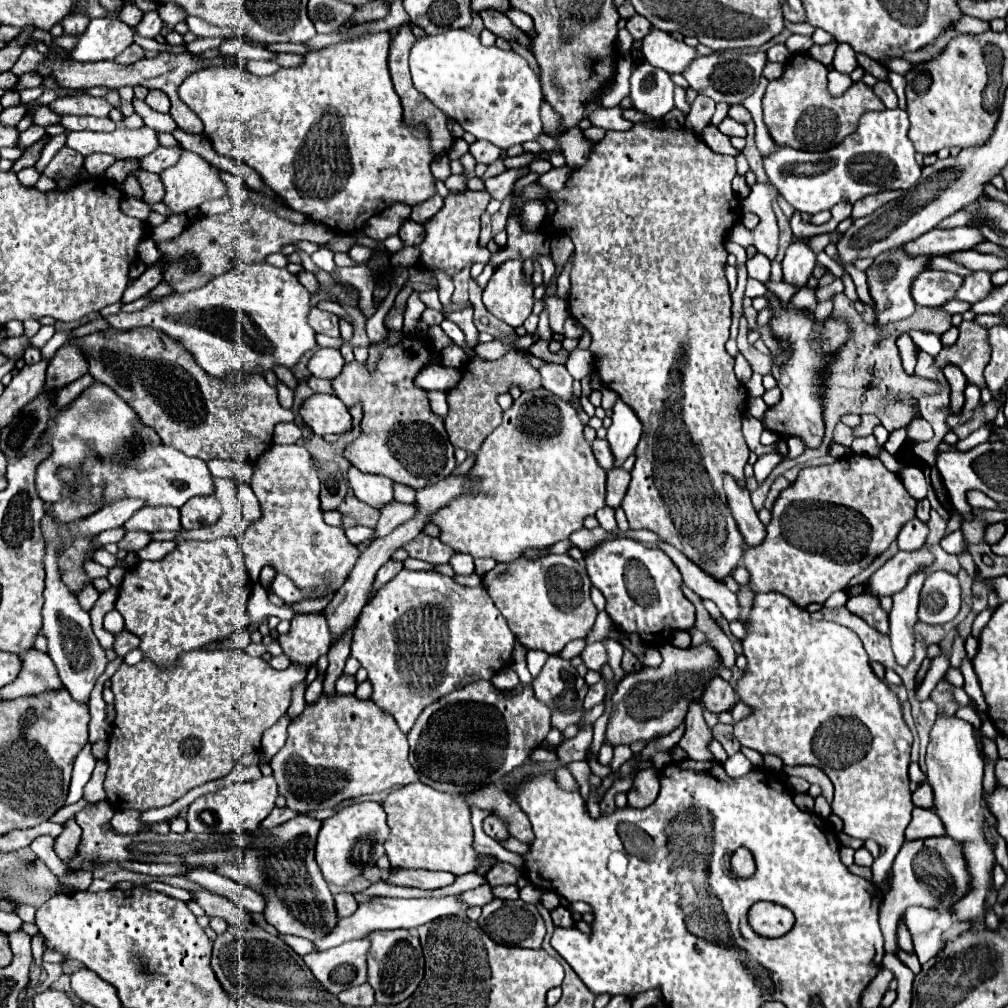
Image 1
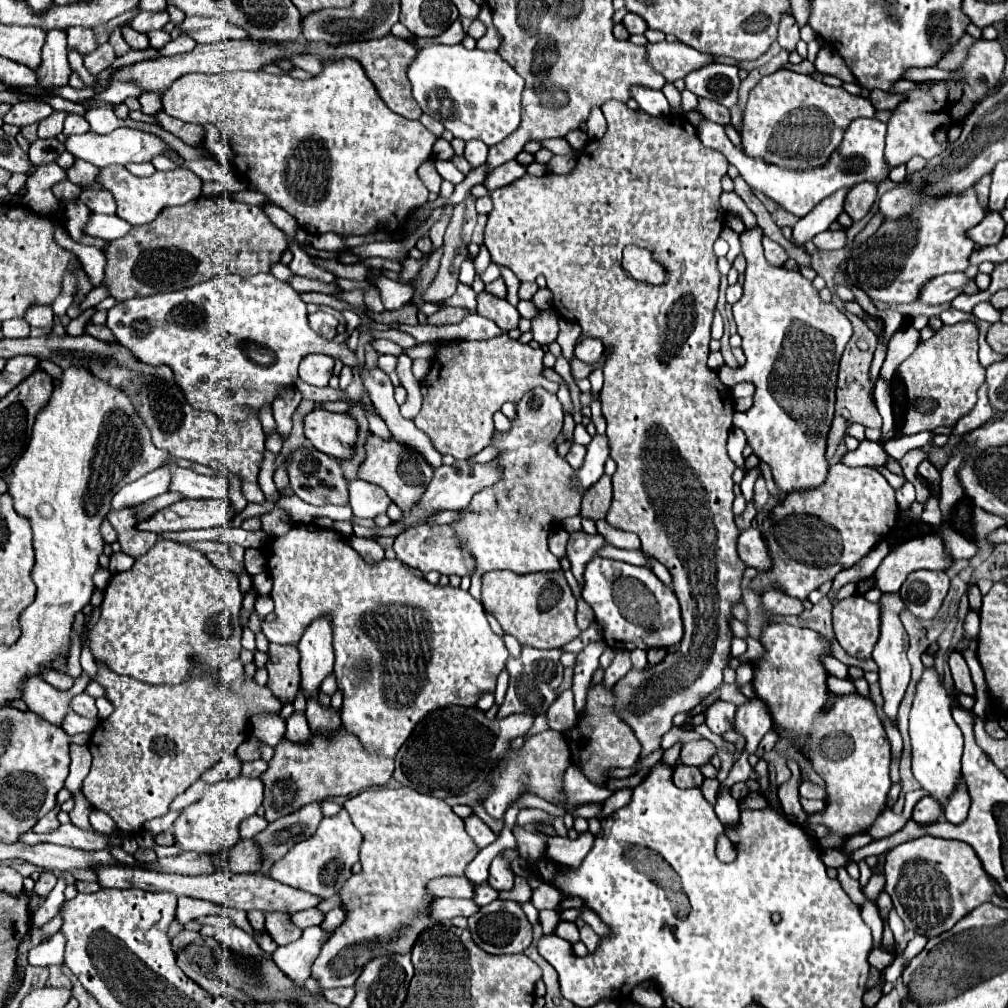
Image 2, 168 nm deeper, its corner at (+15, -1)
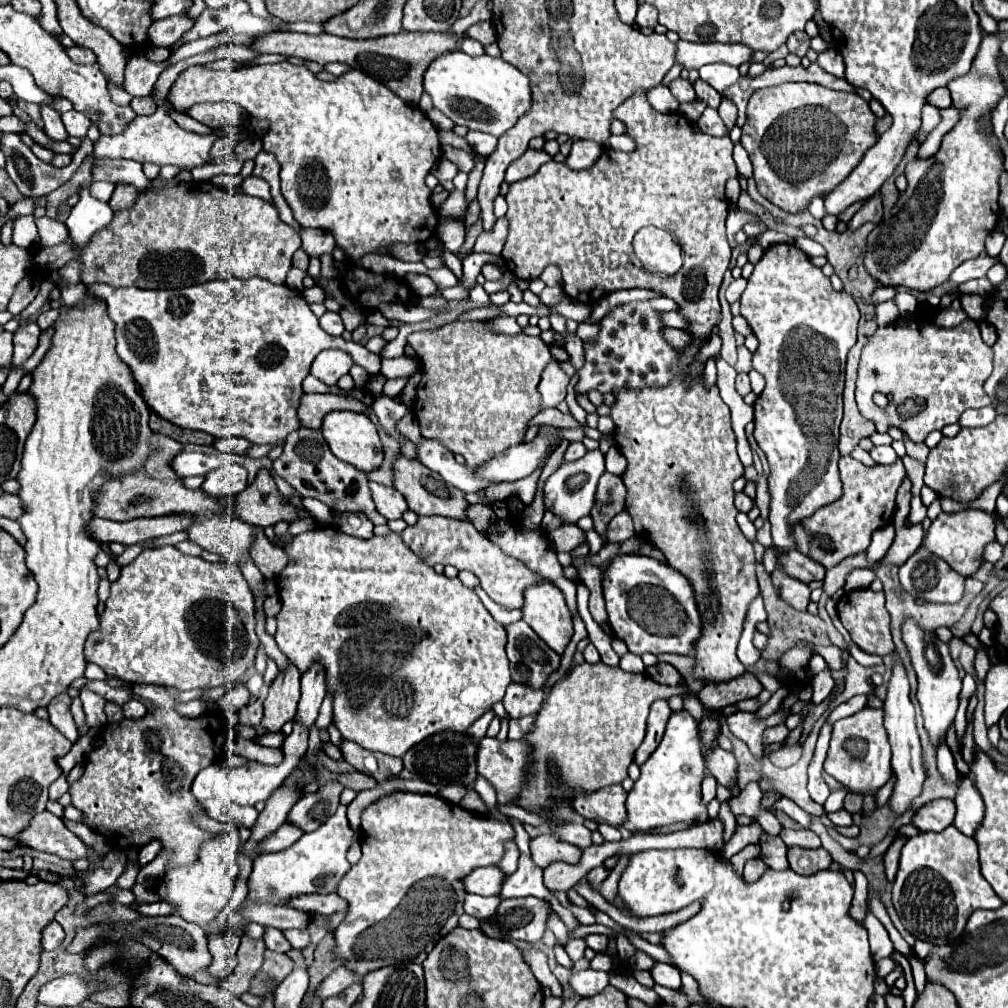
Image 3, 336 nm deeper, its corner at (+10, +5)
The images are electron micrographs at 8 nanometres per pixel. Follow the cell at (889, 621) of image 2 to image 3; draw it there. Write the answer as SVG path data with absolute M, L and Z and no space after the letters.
M894 651L892 653L894 659L894 667L892 667L892 675L890 681L886 685L888 695L884 701L884 727L888 731L888 739L892 745L892 771L896 773L896 785L894 785L894 793L890 797L890 805L896 813L904 813L906 807L910 805L910 801L920 795L922 791L922 783L924 783L924 771L922 771L922 753L920 753L920 739L916 733L916 723L914 723L914 707L910 703L910 683L908 683L908 675L906 675L906 667L900 659L900 655Z

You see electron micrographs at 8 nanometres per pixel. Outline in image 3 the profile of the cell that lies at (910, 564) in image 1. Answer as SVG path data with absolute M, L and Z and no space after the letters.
M966 509L960 513L940 513L932 521L928 533L924 535L920 549L928 549L932 555L938 555L940 559L944 559L954 571L958 571L964 577L970 577L984 561L982 559L984 545L994 541L994 523L996 523L996 517L978 509Z

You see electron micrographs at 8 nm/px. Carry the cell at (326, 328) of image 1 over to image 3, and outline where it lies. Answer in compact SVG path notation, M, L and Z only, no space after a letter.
M326 311L322 317L320 317L320 327L328 333L328 335L342 335L344 331L344 323L340 319L338 313L332 313L332 311Z

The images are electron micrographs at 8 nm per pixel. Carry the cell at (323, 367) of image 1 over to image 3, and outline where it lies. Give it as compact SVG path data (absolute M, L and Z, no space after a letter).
M326 349L314 359L310 373L326 385L336 385L336 381L342 375L346 375L350 367L352 367L352 359L348 353L338 349Z

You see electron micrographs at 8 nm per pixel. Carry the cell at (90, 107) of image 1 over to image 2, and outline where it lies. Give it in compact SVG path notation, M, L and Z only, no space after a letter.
M29 101L29 103L17 103L11 107L11 111L3 117L5 123L17 125L17 127L25 127L31 123L39 123L41 119L49 117L53 113L53 107L47 103L39 103L39 101Z

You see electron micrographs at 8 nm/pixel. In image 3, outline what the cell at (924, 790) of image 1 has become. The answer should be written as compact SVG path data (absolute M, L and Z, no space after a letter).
M932 799L912 817L912 825L920 831L942 831L952 825L956 805L952 799Z

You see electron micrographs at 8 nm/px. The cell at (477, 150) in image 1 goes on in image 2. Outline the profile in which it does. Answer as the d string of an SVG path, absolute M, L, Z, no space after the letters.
M477 139L467 141L465 159L471 163L471 167L479 167L479 165L483 165L487 161L487 151L489 151L489 147L485 143L481 143Z

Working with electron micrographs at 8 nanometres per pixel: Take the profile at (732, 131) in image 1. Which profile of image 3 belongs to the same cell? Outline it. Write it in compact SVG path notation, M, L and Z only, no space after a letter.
M736 143L734 145L734 161L738 165L738 173L740 175L752 177L752 163L750 163L750 157L748 157L746 149L742 147L742 143Z

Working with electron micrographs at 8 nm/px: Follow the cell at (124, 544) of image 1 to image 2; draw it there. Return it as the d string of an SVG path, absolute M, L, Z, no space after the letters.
M123 507L121 511L107 513L107 521L117 531L121 550L135 559L144 555L157 542L157 534L136 529L135 507Z

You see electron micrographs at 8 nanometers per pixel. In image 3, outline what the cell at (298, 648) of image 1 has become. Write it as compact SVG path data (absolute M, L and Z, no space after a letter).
M292 663L278 673L268 689L264 701L262 727L266 731L280 731L282 725L296 715L296 705L300 699L300 671Z

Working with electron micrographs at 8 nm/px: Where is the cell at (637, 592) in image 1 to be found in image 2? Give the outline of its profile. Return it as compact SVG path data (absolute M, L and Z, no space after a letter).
M593 557L585 569L583 599L593 607L595 619L603 627L603 639L611 649L669 649L683 637L679 601L649 567L635 567L623 561Z

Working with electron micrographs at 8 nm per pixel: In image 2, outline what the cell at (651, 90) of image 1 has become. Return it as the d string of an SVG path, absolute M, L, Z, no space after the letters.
M633 87L631 93L633 93L633 99L639 103L639 107L643 111L647 111L649 115L667 115L669 113L669 103L667 103L663 91Z

